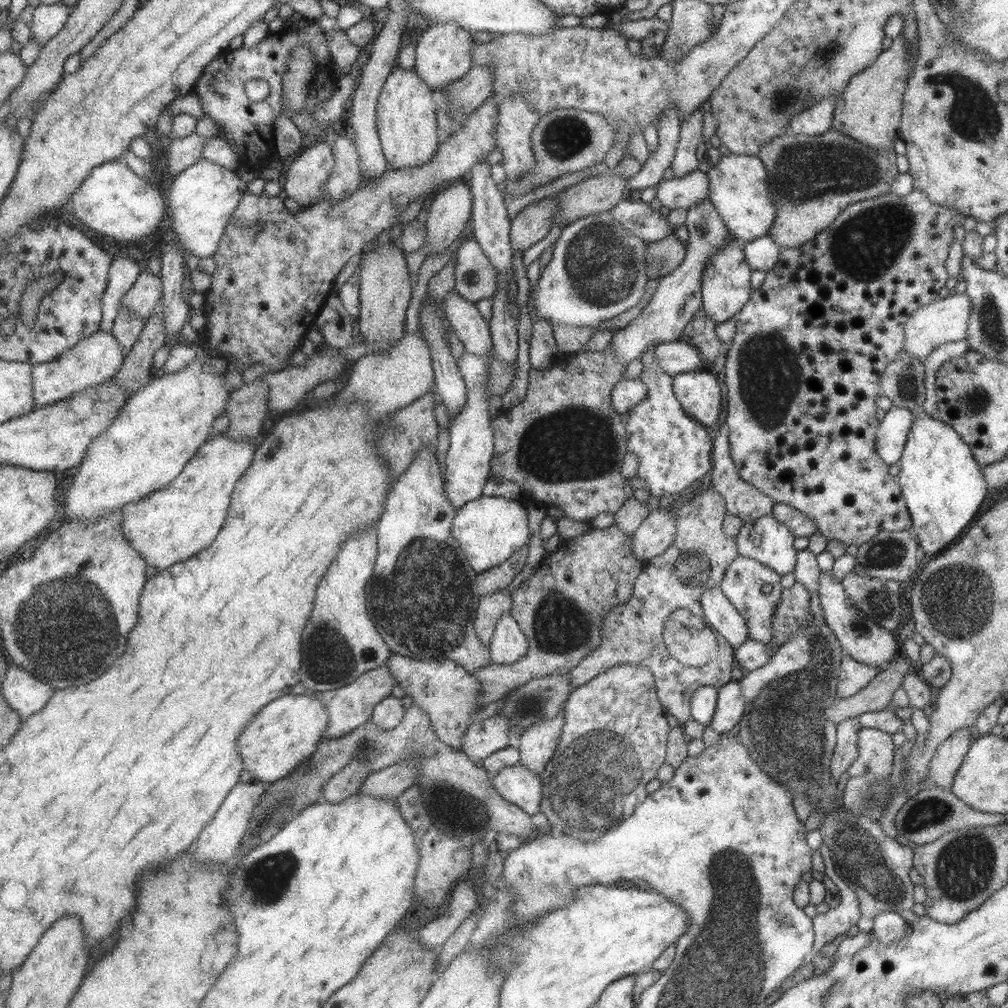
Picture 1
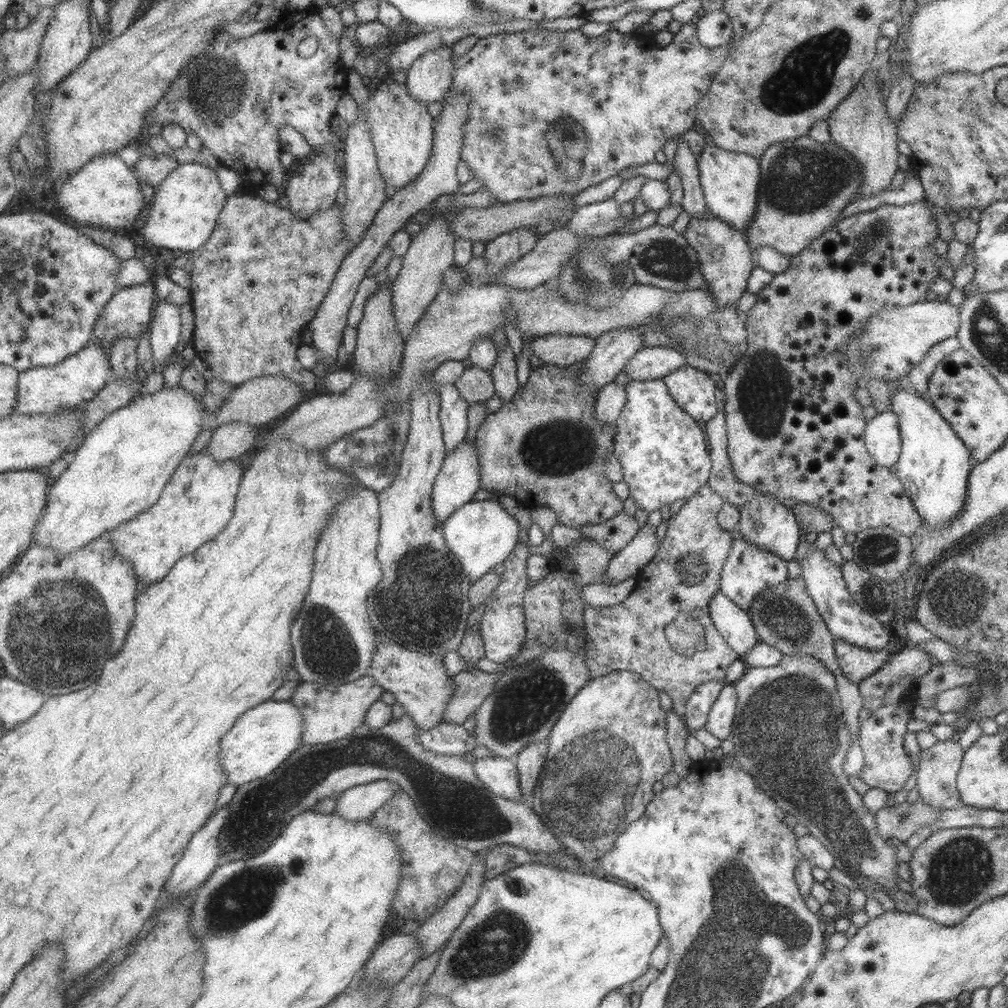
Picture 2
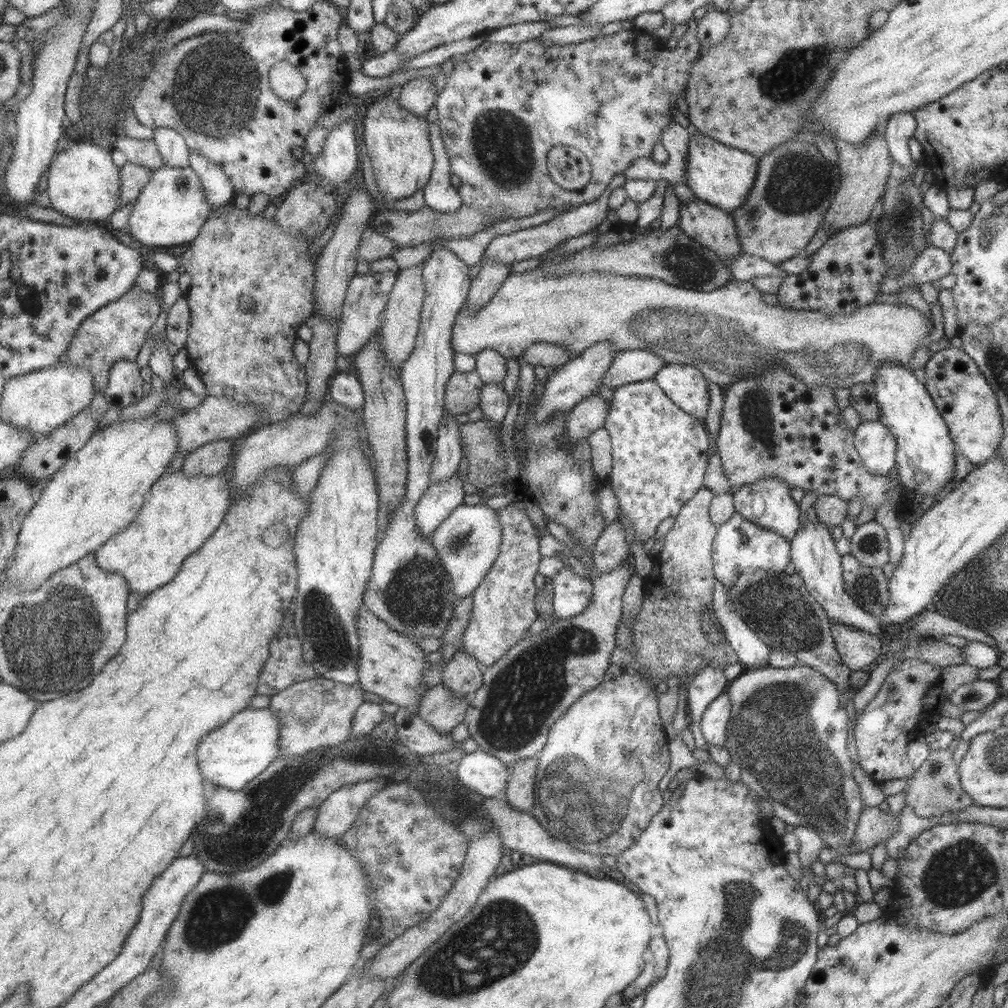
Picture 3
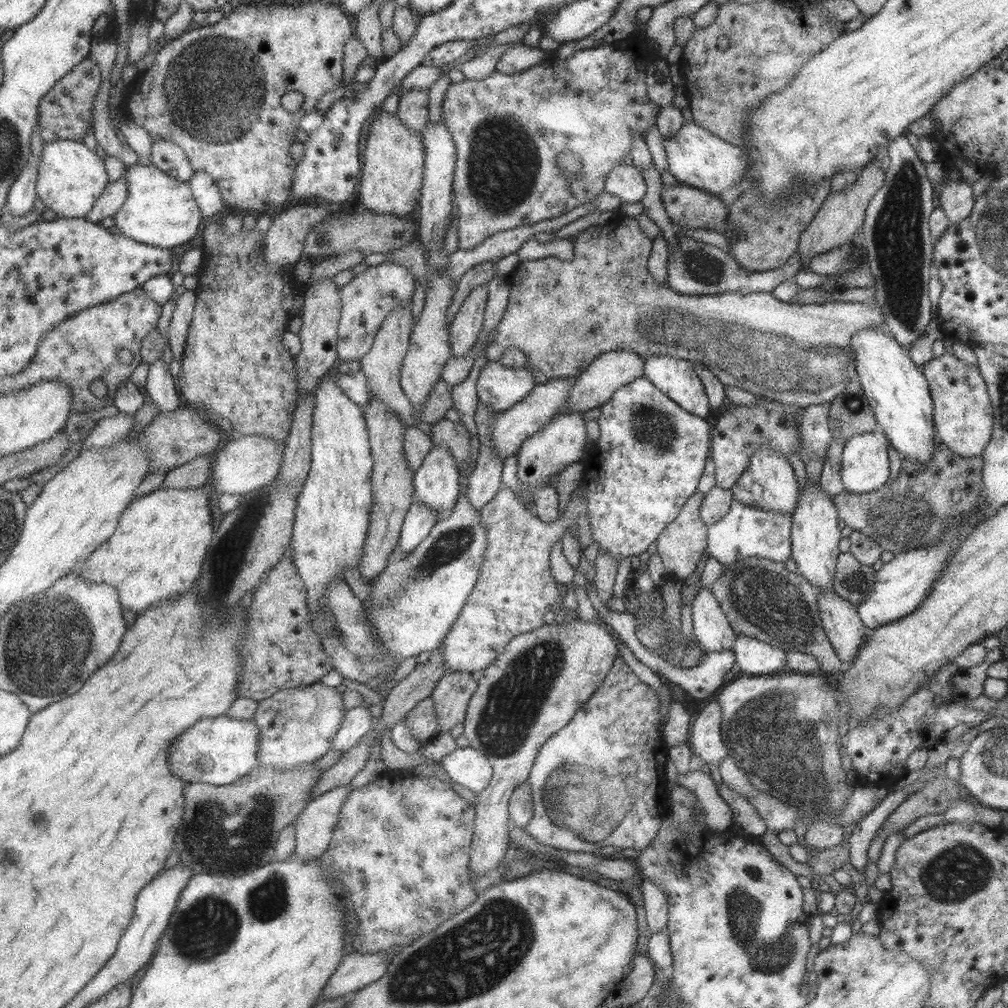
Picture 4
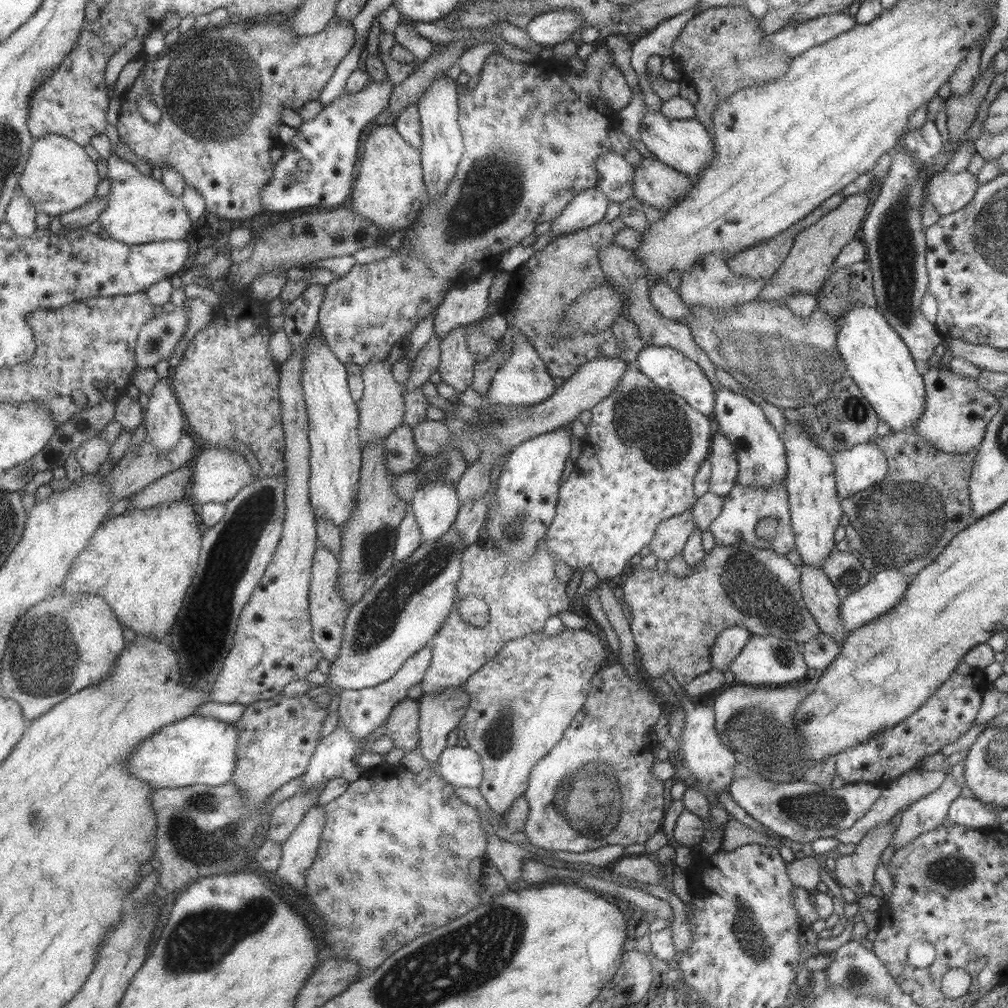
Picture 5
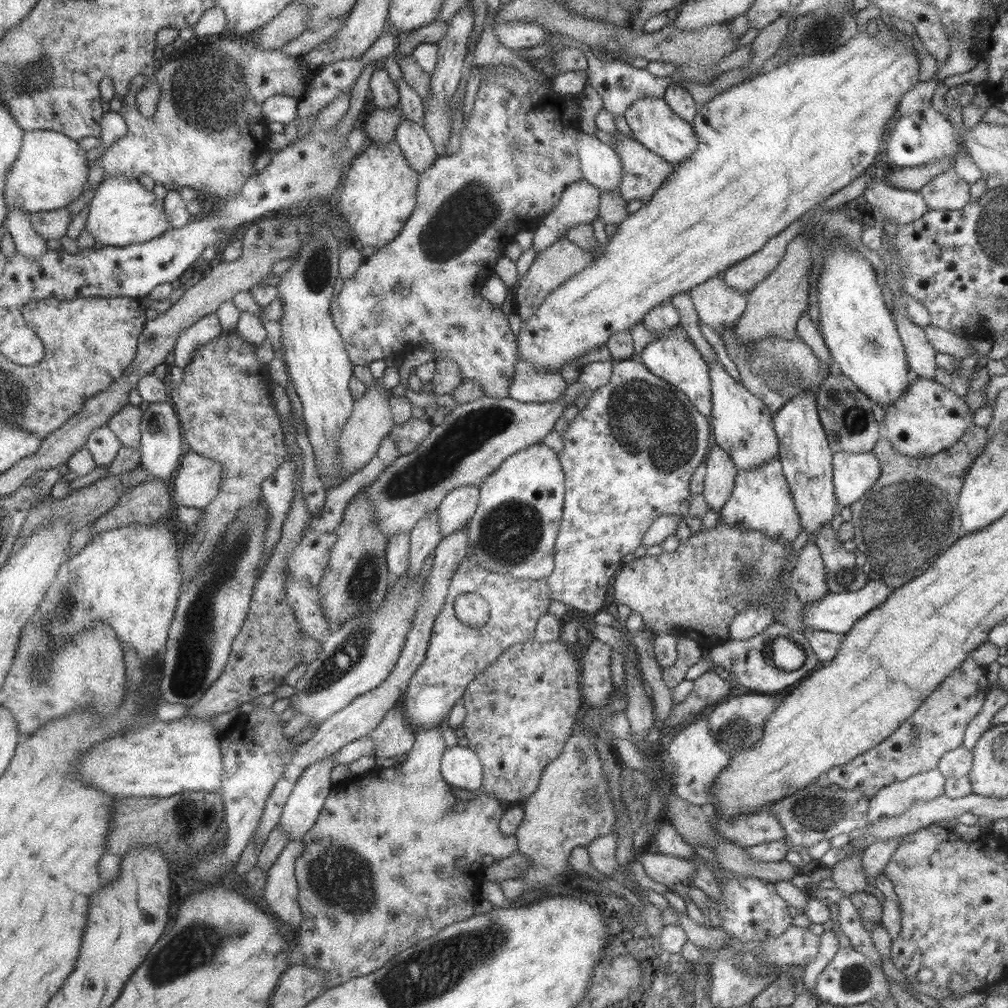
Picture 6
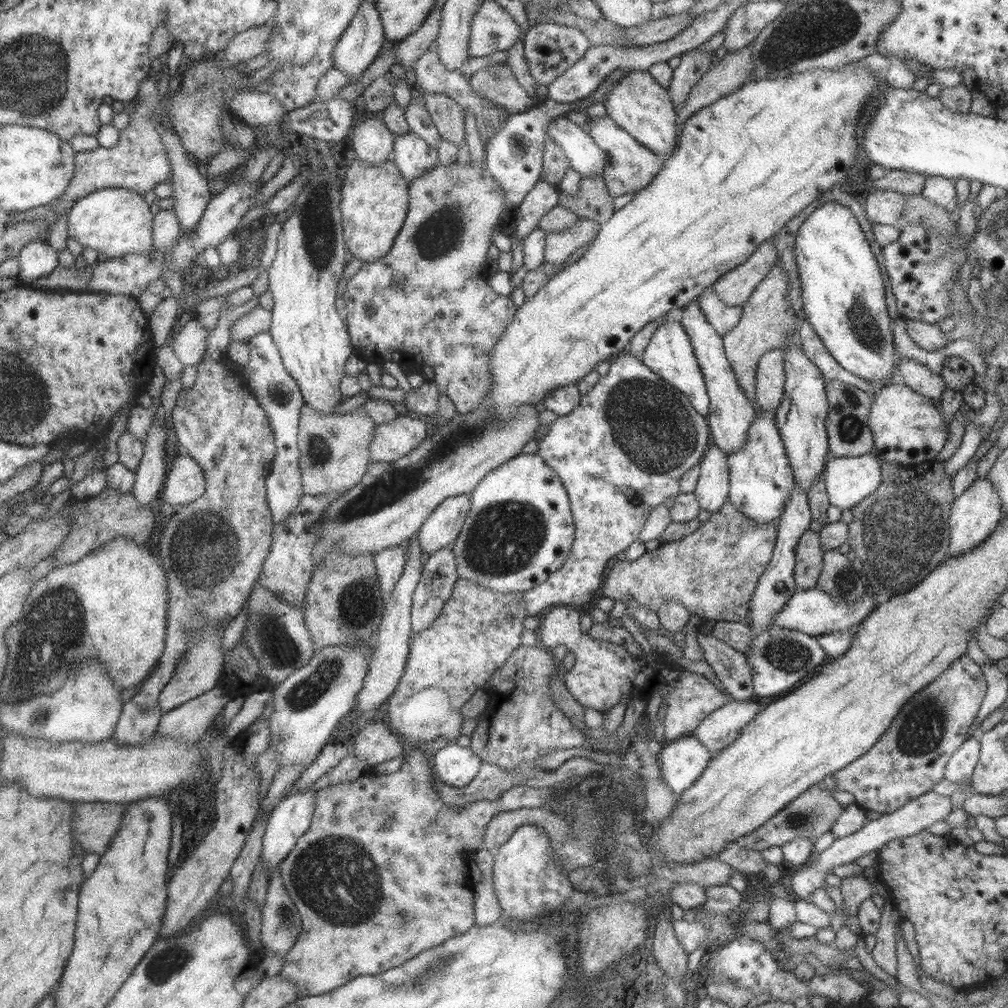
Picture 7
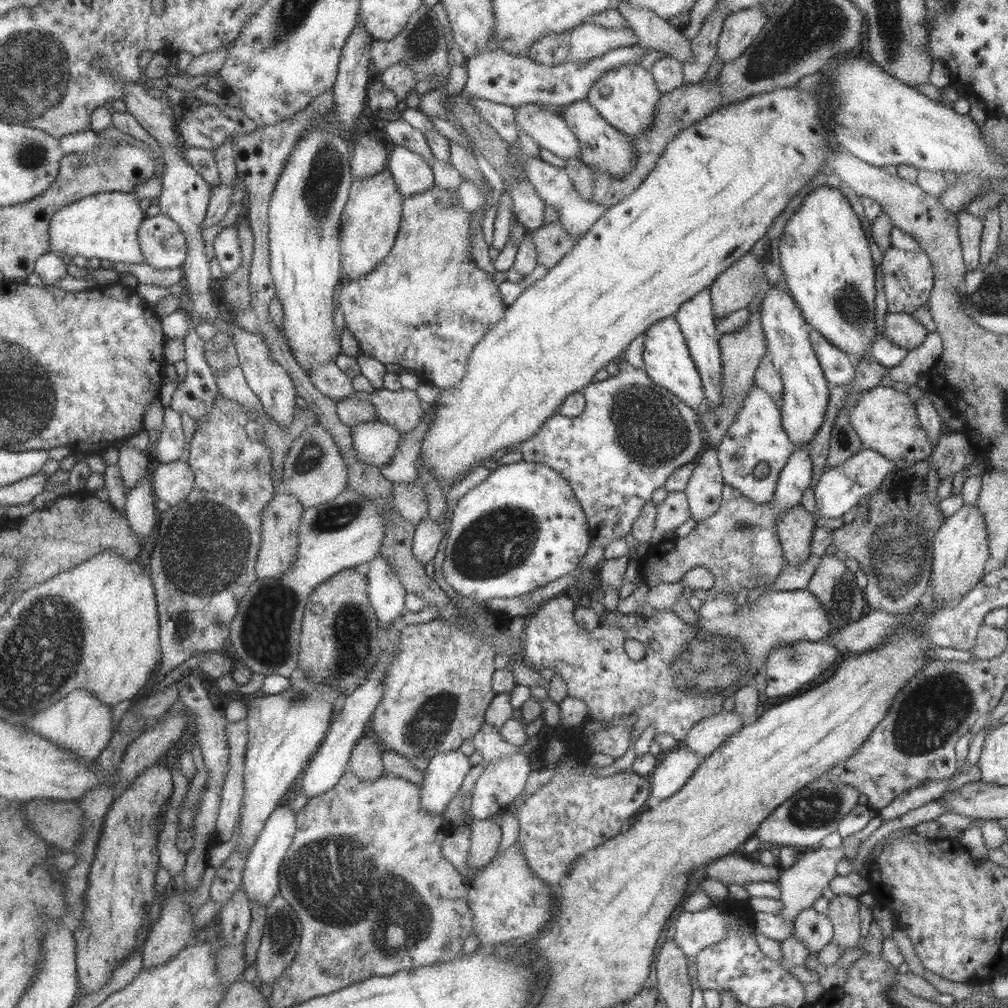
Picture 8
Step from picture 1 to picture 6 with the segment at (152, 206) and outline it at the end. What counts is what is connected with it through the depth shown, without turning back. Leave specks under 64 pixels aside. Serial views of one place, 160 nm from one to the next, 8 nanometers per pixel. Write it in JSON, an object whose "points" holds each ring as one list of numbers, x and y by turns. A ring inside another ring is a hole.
{"points":[[55,130,25,131,23,140,20,158,15,161,7,181,6,199,8,208,23,209,33,213,54,211,73,204,83,194,88,183,91,165,87,161,87,150,83,148,81,143]]}

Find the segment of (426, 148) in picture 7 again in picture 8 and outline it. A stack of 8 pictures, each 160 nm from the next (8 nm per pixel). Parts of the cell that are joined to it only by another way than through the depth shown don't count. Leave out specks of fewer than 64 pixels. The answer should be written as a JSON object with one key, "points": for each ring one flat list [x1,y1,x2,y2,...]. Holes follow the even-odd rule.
{"points":[[395,144,390,151,389,167,406,197,429,191,435,186,431,162,406,146]]}

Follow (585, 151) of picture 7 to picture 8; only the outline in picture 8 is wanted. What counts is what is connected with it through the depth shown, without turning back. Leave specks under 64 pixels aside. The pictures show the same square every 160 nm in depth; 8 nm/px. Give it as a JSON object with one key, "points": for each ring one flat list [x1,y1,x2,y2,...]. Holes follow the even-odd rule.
{"points":[[523,104,515,107,515,110,516,128,533,137,540,148,564,159,580,158,580,142,561,116,535,104]]}

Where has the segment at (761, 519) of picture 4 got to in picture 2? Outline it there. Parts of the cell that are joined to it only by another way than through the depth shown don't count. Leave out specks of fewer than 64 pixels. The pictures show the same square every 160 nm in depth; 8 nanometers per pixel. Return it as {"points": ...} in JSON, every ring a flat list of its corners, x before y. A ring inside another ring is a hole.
{"points":[[735,530,732,532,731,550,724,560,720,572,720,593,747,613,751,603,764,591,786,579,786,562,776,554,749,544]]}

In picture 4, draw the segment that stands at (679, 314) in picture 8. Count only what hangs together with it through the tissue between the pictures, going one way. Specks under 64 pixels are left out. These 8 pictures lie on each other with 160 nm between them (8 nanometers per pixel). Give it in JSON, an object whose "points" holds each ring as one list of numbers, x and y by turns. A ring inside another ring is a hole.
{"points":[[760,446,752,455,749,467,739,476,735,484,730,488,732,498,741,504,754,506,767,512,779,514,793,514,798,501,799,488,795,474,784,456,779,456,768,446]]}

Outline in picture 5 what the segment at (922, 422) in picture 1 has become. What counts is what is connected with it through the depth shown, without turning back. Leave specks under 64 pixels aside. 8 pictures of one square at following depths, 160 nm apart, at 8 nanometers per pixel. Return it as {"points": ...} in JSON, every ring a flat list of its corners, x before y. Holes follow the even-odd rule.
{"points":[[855,303,854,307,850,304,849,311,837,318,836,323,835,348,839,351,847,375,859,387,861,395,867,400,875,415,881,422,887,424,892,432,913,429,916,420,919,420,923,413,924,381,922,375,917,372,910,351,901,341,899,334,893,331,891,325,876,307,869,307,863,303]]}

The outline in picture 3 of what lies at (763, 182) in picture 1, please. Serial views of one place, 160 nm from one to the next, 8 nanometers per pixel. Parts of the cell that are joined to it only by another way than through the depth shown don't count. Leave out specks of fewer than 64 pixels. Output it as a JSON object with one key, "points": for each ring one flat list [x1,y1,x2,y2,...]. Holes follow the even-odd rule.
{"points":[[697,134,689,136,686,160,686,185,694,196,731,214,744,203,753,186,758,160,748,152,729,148,711,137]]}

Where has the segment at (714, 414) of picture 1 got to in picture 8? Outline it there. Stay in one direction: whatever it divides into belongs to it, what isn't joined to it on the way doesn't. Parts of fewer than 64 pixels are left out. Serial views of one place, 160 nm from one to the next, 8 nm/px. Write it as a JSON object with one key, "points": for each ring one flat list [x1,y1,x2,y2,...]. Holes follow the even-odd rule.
{"points":[[674,315,662,318,647,328,643,336,642,362,643,372,655,385,665,388,665,391,671,392,671,395,691,409,697,410,703,405,704,392,700,377]]}

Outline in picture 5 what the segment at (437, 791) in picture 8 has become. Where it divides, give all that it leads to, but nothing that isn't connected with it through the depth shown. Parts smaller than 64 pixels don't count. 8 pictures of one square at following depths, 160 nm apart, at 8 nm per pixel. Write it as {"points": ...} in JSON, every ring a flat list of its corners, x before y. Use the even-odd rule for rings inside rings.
{"points":[[470,746,445,748,440,756,442,776,456,787,479,788,484,781,482,756]]}

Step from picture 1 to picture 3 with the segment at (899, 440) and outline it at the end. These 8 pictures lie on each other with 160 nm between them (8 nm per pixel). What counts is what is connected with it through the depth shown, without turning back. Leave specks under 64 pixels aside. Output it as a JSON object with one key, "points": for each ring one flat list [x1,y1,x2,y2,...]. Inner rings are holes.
{"points":[[878,420,861,421,853,440,863,468,876,477,888,475,896,453,896,442,888,428]]}

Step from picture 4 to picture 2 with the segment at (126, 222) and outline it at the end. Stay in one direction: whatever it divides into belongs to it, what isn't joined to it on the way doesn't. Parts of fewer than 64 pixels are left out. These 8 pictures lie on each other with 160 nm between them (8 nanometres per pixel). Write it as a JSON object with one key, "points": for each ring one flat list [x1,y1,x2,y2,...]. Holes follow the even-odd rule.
{"points":[[182,164,174,169,160,187,155,188,141,234,148,243,158,247,187,253,198,251,214,235,227,199,227,191,215,169,206,164]]}

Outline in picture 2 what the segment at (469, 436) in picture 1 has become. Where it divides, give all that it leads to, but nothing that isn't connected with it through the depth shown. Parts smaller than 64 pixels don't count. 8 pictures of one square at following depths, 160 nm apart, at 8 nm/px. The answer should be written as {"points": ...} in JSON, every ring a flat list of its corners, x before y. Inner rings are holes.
{"points":[[476,440,473,443,463,441,454,451,446,454,445,461,433,491,433,508,442,523,449,520,464,504,473,501,475,494,482,489,482,469]]}

